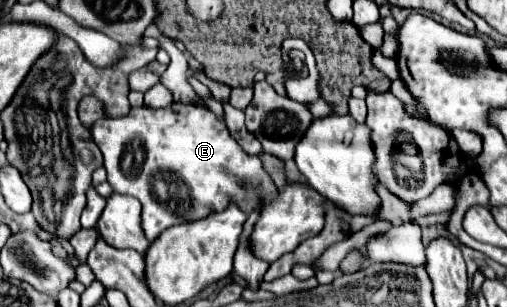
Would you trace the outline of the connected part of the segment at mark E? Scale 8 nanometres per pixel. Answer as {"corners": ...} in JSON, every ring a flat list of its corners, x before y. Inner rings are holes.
{"corners":[[181,103,167,109,133,107,125,117,97,119,91,127,91,135,103,153,109,185,117,193,129,193,141,201,141,227,149,241,155,241,167,227,225,211,229,201,241,203,241,209,249,213,257,205,257,197,273,197,279,193,273,191,269,179,261,175,257,157,247,155,229,135,225,121,219,121,213,111,203,107,185,107]]}

